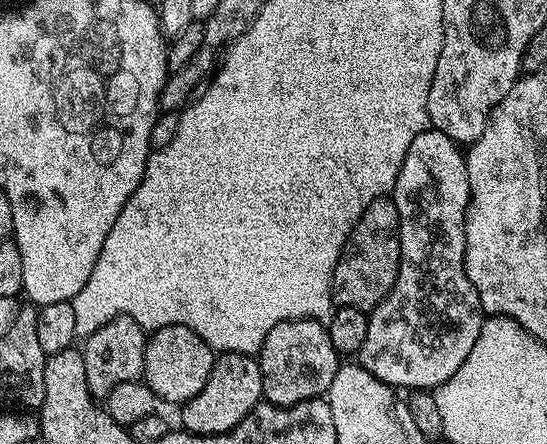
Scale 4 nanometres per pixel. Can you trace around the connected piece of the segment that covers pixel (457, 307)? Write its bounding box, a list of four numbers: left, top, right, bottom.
[357,130,485,390]

